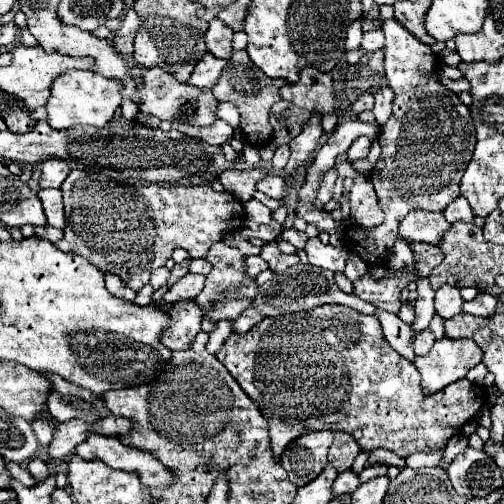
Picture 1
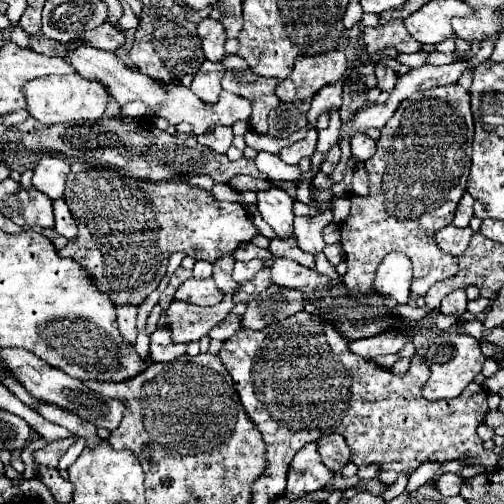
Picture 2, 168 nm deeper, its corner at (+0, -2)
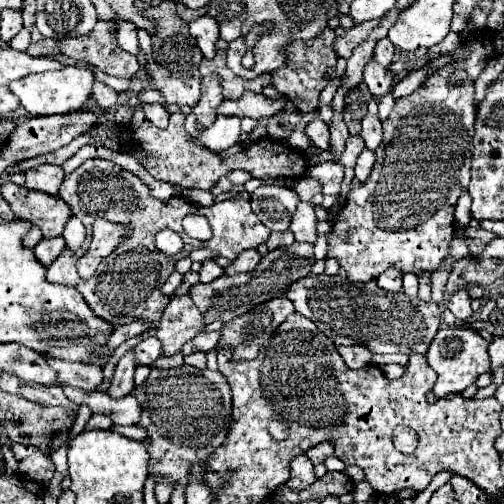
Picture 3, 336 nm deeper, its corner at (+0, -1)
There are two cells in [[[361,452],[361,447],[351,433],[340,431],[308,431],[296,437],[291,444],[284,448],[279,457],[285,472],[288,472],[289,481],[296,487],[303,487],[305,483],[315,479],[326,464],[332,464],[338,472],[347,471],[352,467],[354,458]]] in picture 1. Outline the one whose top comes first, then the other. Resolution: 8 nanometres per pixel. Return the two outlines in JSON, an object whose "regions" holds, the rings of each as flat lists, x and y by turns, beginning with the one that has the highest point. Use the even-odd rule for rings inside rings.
{"regions":[[[328,430,303,432,284,448,279,461,293,485,303,487,329,464,327,456,333,437,334,432]],[[335,431,327,458,333,468,336,468,338,472,344,472,352,467,354,458,360,452,361,447,351,433]]]}

